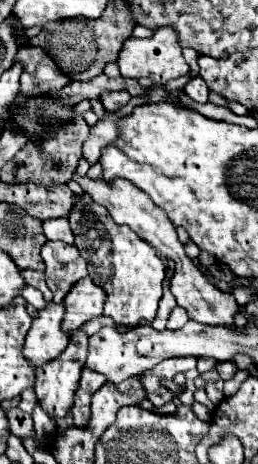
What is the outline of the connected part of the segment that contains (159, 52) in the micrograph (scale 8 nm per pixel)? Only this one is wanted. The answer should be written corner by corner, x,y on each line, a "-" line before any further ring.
170,26
156,28
150,38
128,38
120,50
116,64
124,78
142,78
144,76
144,78
150,78
154,84
166,84
168,80
188,74
188,64
182,56
182,46
178,42
178,34

